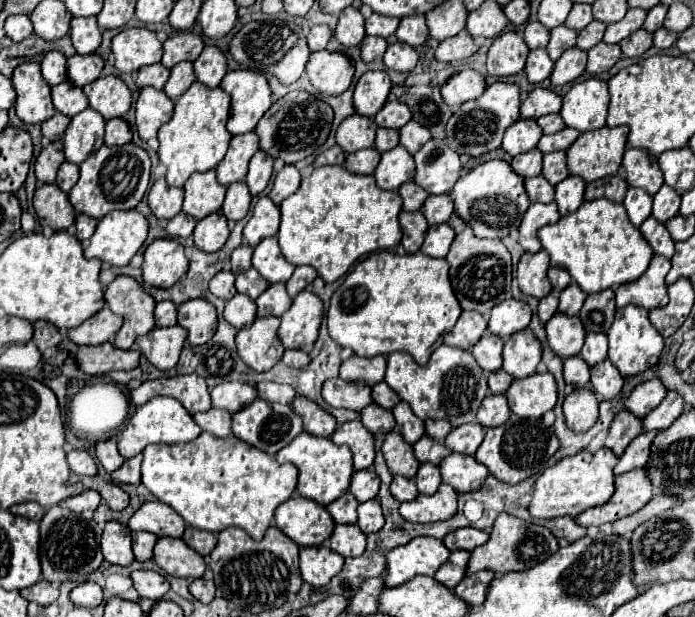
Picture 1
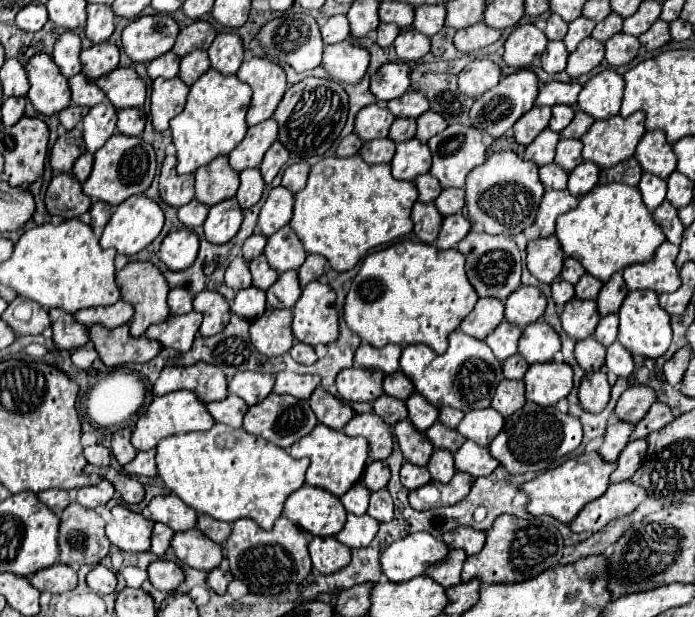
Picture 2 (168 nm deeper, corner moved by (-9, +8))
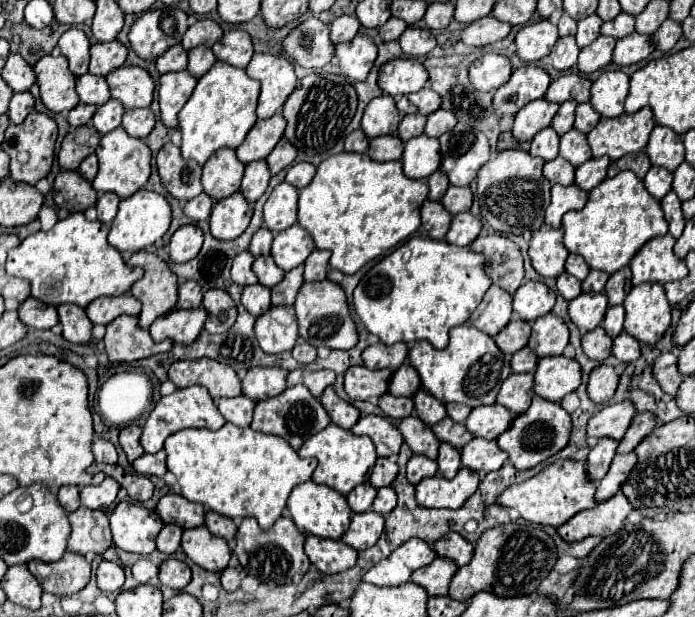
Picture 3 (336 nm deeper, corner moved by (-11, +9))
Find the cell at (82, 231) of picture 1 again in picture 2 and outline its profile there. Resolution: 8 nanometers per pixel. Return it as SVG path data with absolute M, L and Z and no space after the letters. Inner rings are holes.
M93 202L89 214L91 214L91 228L93 228L95 234L99 236L99 234L103 232L105 224L107 224L109 218L111 218L111 206L105 204L105 202Z

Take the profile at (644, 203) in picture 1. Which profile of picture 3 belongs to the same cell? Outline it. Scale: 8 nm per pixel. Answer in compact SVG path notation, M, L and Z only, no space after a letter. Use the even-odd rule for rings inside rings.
M655 165L645 175L645 187L655 199L663 199L671 191L671 181L673 181L673 173Z

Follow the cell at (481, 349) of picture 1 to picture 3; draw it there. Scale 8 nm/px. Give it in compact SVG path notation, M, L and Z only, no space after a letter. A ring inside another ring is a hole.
M513 319L509 321L509 325L495 337L495 343L499 345L499 349L507 355L517 353L519 349L523 349L527 345L531 337L531 323L523 321L523 319Z

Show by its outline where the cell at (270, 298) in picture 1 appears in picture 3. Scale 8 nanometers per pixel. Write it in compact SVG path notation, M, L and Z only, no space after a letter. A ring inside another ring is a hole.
M297 267L285 275L285 279L271 289L273 305L293 305L299 287L303 285L303 267Z

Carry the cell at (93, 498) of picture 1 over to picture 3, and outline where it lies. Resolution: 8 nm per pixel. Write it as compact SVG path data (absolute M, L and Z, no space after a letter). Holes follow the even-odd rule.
M105 477L103 483L99 485L87 485L81 489L81 503L89 509L101 509L101 511L107 511L115 497L117 497L117 491L119 491L119 485L115 479L111 477Z

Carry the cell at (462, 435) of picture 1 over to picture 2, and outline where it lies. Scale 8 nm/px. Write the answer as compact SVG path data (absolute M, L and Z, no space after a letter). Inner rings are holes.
M485 408L465 414L461 424L457 426L457 432L463 434L467 440L473 440L481 446L489 446L501 428L503 428L503 416L493 408Z

